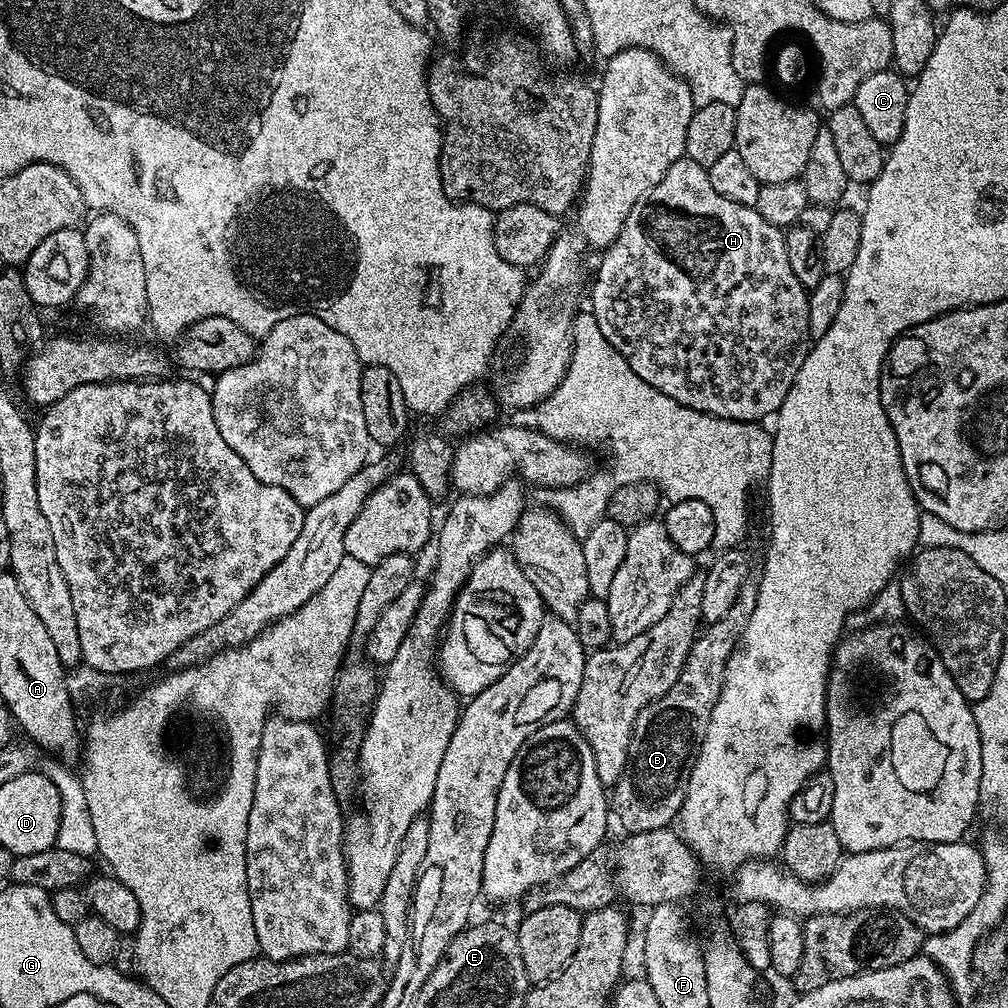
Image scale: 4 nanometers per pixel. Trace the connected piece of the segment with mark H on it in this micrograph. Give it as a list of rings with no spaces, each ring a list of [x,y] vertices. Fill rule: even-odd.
[[[682,158],[678,162],[674,162],[674,166],[670,166],[670,170],[666,170],[666,178],[662,178],[662,182],[658,182],[658,186],[654,186],[654,190],[650,190],[650,194],[646,194],[646,198],[638,198],[634,210],[630,210],[630,218],[626,218],[626,226],[622,226],[622,234],[618,234],[618,238],[614,238],[614,242],[609,248],[603,249],[601,256],[604,257],[601,258],[600,265],[596,268],[596,281],[593,284],[591,281],[590,284],[590,292],[592,288],[590,311],[598,322],[598,330],[602,330],[606,342],[610,342],[610,346],[614,346],[614,350],[618,350],[618,354],[622,354],[622,358],[626,358],[626,362],[630,362],[630,370],[634,370],[634,374],[638,374],[638,378],[642,378],[642,382],[650,382],[650,386],[654,386],[654,390],[666,394],[666,398],[674,398],[674,402],[678,402],[682,406],[717,416],[723,420],[760,422],[765,419],[763,416],[775,417],[777,410],[782,406],[782,402],[786,402],[786,394],[790,394],[790,386],[794,386],[794,378],[798,378],[798,370],[802,370],[802,362],[810,347],[808,335],[809,289],[804,288],[802,282],[798,282],[797,276],[794,275],[794,269],[790,267],[790,258],[786,254],[784,232],[781,229],[776,228],[770,222],[766,222],[766,218],[762,218],[762,214],[758,214],[755,208],[747,208],[738,202],[730,202],[730,198],[722,198],[722,194],[718,194],[718,190],[714,190],[714,185],[710,182],[708,169],[698,166],[698,162]]]

